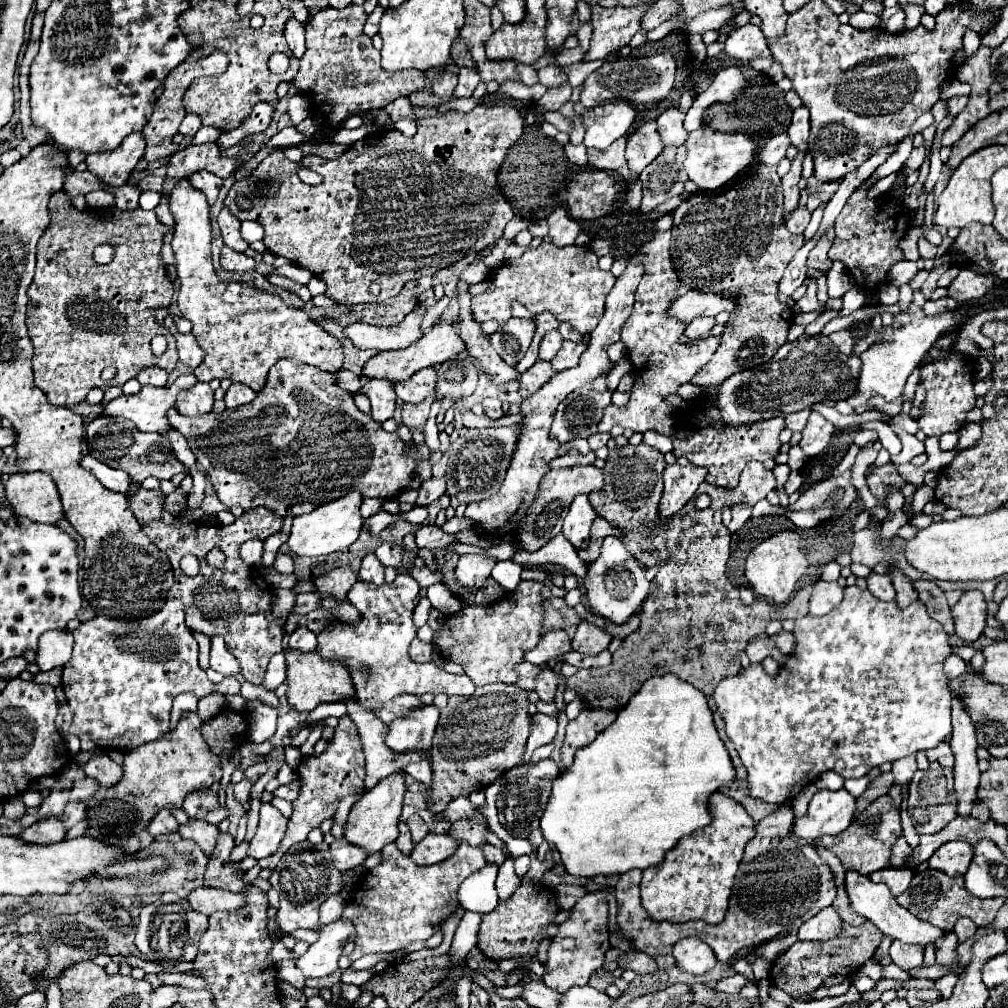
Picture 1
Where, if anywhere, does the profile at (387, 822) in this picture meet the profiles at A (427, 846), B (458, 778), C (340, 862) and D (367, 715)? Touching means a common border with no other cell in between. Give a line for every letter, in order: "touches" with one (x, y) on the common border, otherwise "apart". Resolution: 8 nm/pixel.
A: apart
B: apart
C: touches (355, 846)
D: touches (382, 779)

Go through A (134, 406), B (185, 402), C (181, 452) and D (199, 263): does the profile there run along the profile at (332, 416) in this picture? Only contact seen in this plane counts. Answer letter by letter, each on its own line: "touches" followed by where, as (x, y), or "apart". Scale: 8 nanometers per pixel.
A: touches (166, 417)
B: touches (181, 413)
C: touches (187, 443)
D: touches (297, 361)

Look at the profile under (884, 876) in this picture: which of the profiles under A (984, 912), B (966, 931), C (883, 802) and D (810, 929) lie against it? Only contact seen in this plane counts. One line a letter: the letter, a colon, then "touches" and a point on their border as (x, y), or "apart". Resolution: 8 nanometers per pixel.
A: touches (908, 886)
B: apart
C: touches (878, 869)
D: apart

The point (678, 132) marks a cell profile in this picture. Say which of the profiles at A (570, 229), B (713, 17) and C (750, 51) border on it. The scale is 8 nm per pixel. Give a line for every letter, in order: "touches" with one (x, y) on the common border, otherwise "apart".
A: apart
B: apart
C: apart

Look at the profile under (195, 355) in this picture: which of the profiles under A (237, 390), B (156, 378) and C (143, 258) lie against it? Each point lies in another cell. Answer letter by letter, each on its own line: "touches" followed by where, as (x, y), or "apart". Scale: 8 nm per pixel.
A: apart
B: apart
C: touches (175, 342)

